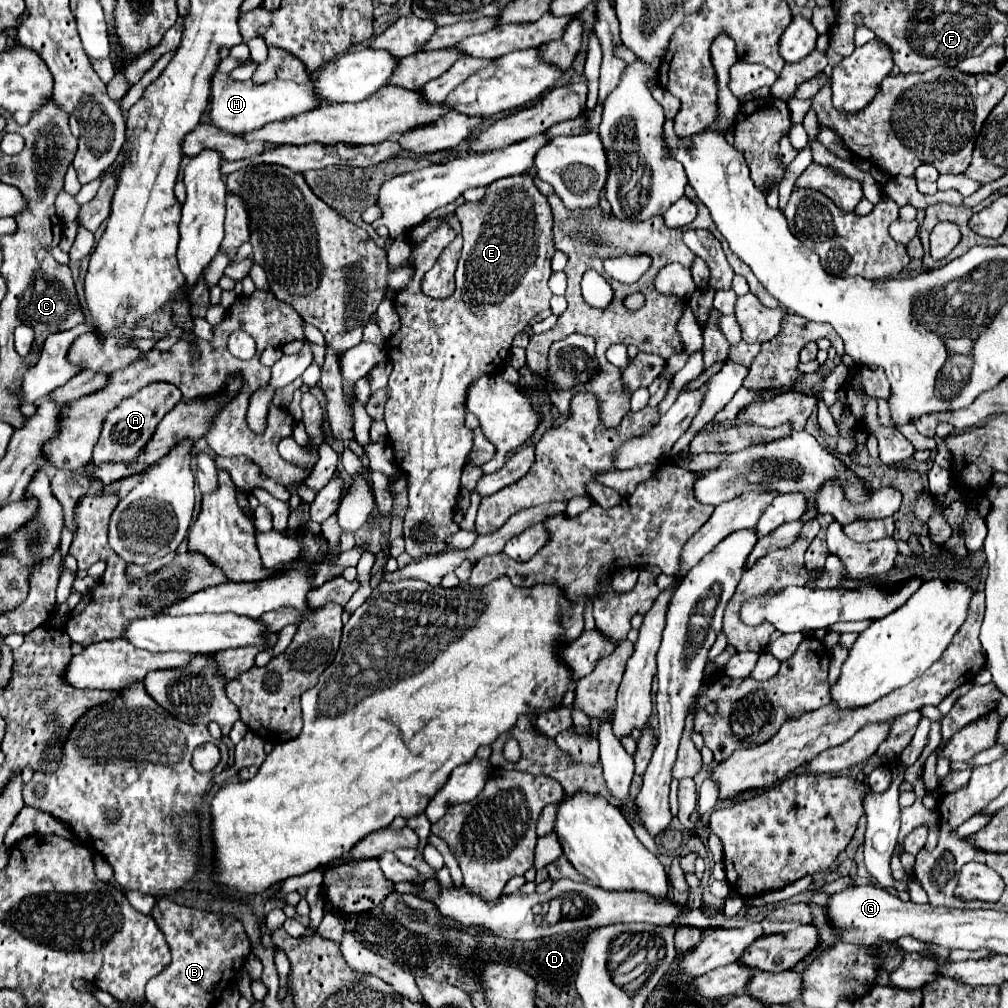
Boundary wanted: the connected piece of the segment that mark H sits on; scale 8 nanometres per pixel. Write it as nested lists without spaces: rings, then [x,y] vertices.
[[[214,74],[212,78],[212,112],[210,122],[222,130],[242,134],[258,130],[268,122],[278,122],[284,118],[292,118],[296,114],[304,114],[322,106],[312,98],[312,84],[296,84],[284,80],[270,80],[266,84],[254,84],[252,80],[240,82],[232,80],[228,74]]]

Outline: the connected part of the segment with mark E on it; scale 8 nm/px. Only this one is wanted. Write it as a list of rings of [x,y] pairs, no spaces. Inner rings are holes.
[[[536,172],[530,174],[520,174],[516,178],[502,178],[500,182],[492,182],[492,186],[486,186],[486,196],[480,202],[468,202],[460,206],[460,224],[462,224],[462,236],[464,236],[464,248],[462,248],[462,256],[460,256],[460,266],[456,270],[456,292],[448,298],[436,300],[436,298],[428,298],[422,290],[420,290],[420,282],[422,276],[414,276],[410,280],[410,284],[406,286],[406,290],[398,292],[396,296],[396,312],[400,314],[402,320],[402,328],[388,340],[390,346],[386,346],[388,358],[394,364],[394,370],[390,374],[390,382],[388,382],[388,400],[386,400],[386,414],[384,414],[384,422],[388,426],[388,436],[390,436],[390,444],[394,448],[394,456],[398,466],[406,472],[408,476],[408,498],[410,498],[410,506],[406,510],[404,516],[404,540],[406,540],[406,552],[410,556],[436,556],[446,552],[446,540],[458,532],[458,524],[454,522],[454,506],[456,506],[456,498],[460,492],[460,472],[468,460],[468,454],[472,450],[472,430],[468,430],[464,426],[464,394],[468,390],[468,386],[482,374],[494,374],[500,370],[500,366],[506,362],[508,358],[508,350],[512,346],[512,340],[518,332],[522,332],[526,328],[526,324],[542,310],[550,308],[550,298],[552,292],[548,288],[548,278],[552,274],[552,256],[556,252],[554,248],[554,238],[552,238],[552,210],[548,200],[540,194],[540,190],[536,188]]]

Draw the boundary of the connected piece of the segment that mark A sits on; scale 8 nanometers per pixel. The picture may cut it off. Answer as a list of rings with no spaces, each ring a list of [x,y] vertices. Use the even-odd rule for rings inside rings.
[[[166,382],[150,384],[142,388],[138,394],[134,394],[132,398],[126,398],[106,416],[100,440],[94,446],[92,462],[136,462],[140,450],[144,450],[144,442],[152,438],[164,414],[168,414],[168,410],[172,410],[172,406],[176,406],[178,400],[182,400],[180,390]]]

